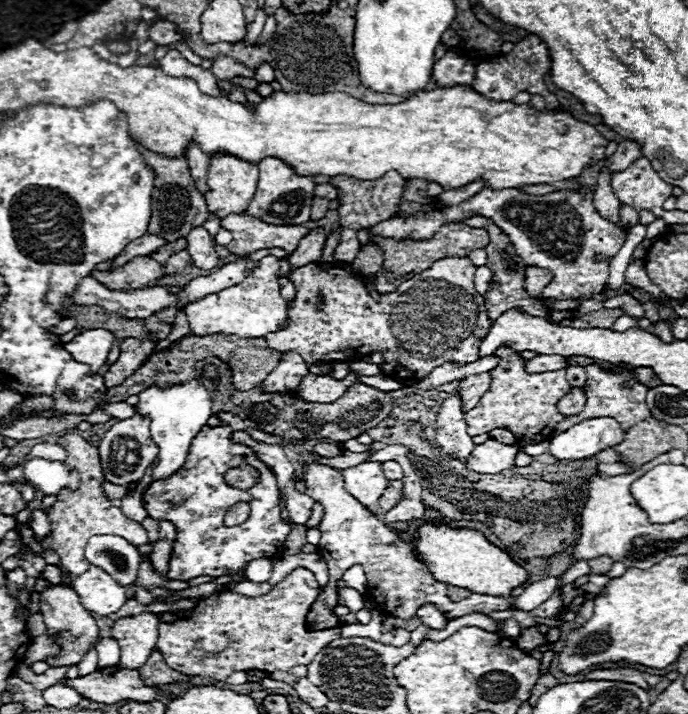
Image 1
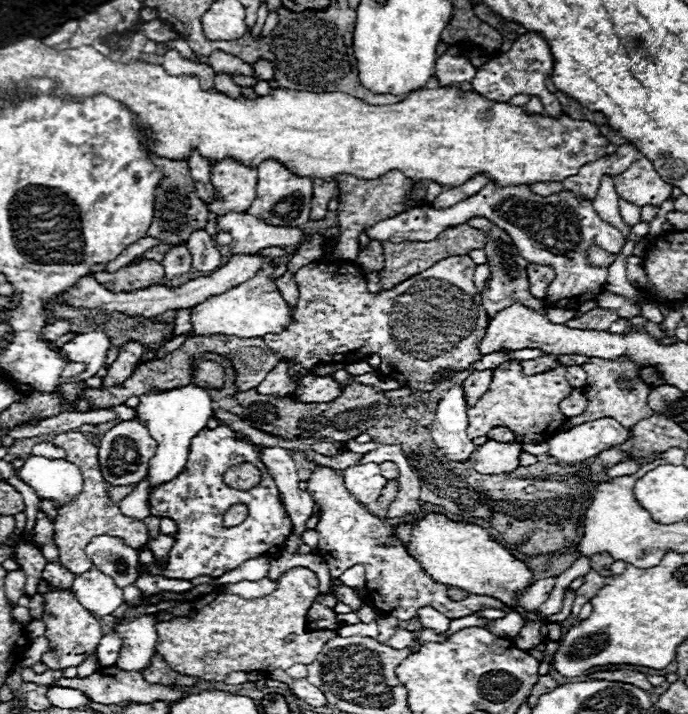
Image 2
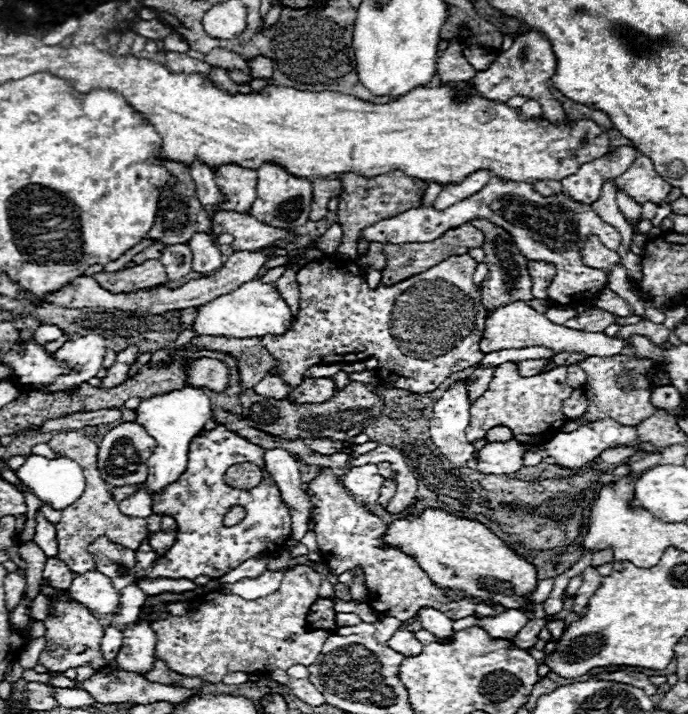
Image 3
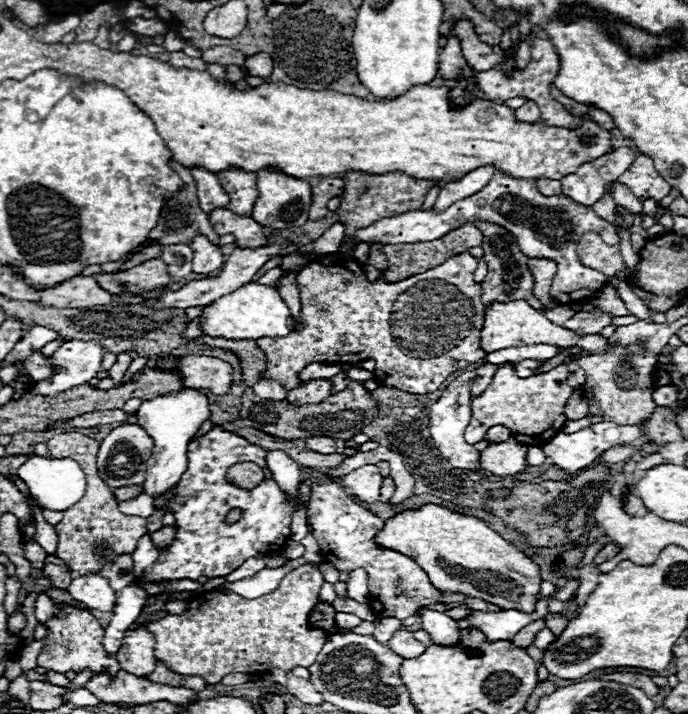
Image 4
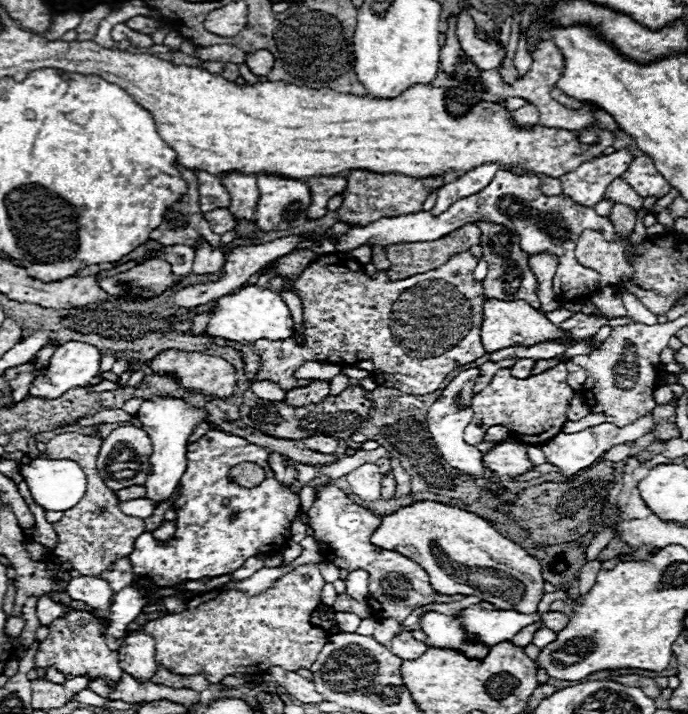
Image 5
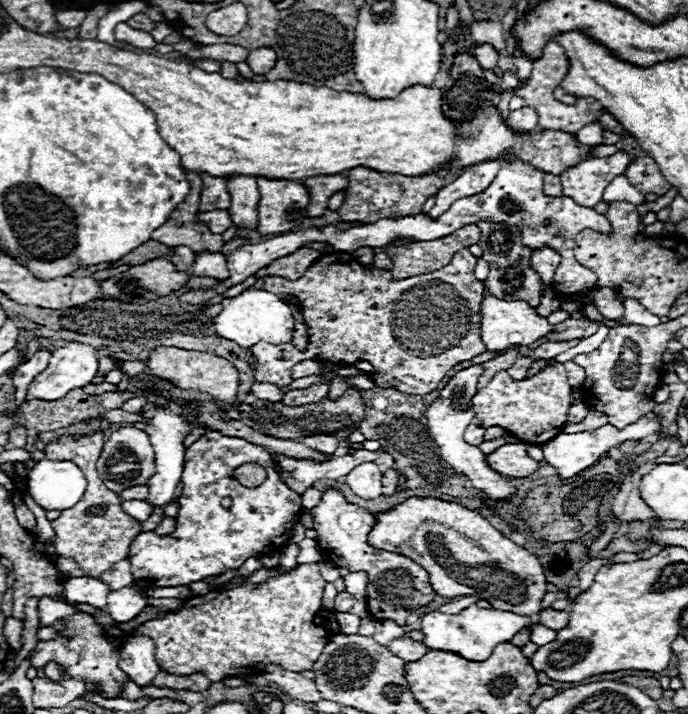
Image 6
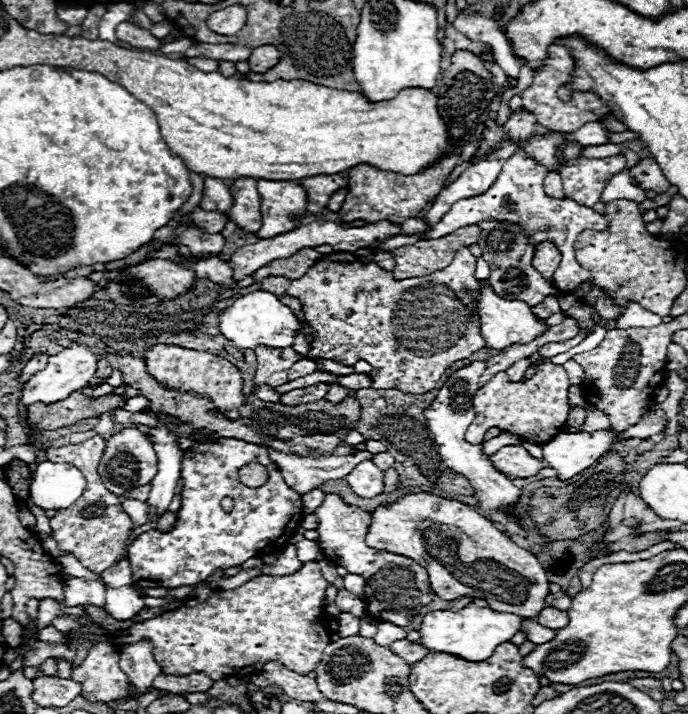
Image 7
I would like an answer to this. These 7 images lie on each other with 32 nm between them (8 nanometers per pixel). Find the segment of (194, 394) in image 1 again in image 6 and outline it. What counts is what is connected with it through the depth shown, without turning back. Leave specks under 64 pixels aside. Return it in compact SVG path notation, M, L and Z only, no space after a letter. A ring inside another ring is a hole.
M148 402L142 408L142 416L150 418L150 424L148 424L146 432L148 432L150 440L152 440L154 452L156 452L156 474L148 480L148 486L150 486L148 502L152 504L152 508L164 508L164 506L170 504L170 500L174 498L174 490L176 490L176 486L180 482L182 470L184 470L184 454L186 454L186 450L182 446L182 440L190 434L192 422L184 420L178 412L180 412L178 404L170 404L170 410L162 410L162 408L154 408L154 404Z

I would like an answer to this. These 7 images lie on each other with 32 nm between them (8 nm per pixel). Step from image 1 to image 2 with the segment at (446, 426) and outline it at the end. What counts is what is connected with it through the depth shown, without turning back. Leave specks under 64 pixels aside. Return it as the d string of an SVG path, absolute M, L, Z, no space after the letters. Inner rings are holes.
M452 386L438 402L432 422L432 438L440 452L452 462L466 462L476 450L472 440L468 440L466 436L466 428L468 406L464 398L464 388Z

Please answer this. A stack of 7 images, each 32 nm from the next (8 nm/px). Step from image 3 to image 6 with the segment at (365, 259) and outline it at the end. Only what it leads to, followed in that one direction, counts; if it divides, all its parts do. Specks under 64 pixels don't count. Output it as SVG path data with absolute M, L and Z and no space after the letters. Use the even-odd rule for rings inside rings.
M374 248L374 260L372 260L372 262L374 262L374 266L380 268L380 270L382 270L382 268L384 268L384 270L392 270L392 266L394 266L392 260L390 260L390 256L388 256L388 252L386 252L384 248Z

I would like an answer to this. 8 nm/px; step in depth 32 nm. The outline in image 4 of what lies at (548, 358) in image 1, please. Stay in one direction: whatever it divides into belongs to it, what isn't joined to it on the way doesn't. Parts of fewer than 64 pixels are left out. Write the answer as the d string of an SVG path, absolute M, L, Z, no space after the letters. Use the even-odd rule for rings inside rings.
M522 360L522 362L516 362L514 364L514 372L520 378L528 378L528 376L534 374L534 370L538 368L538 364L540 364L538 360Z

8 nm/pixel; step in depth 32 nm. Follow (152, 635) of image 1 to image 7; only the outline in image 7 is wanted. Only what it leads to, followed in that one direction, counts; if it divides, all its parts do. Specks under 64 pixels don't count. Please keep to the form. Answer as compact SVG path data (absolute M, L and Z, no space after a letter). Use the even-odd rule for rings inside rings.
M140 640L138 644L130 644L120 652L120 668L126 672L128 680L136 686L140 694L152 688L154 680L162 672L152 656L152 644L148 640Z

